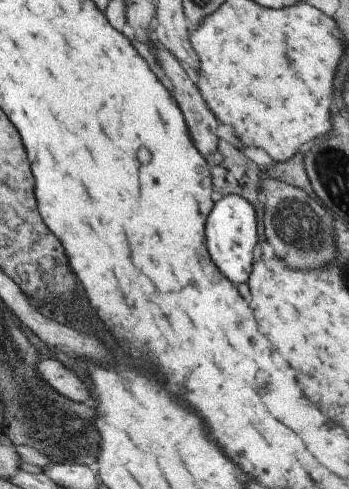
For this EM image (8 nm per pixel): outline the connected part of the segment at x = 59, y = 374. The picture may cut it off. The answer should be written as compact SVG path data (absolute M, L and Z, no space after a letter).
M58 359L40 360L36 371L55 390L70 400L86 402L90 398L88 386Z

